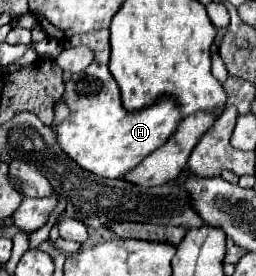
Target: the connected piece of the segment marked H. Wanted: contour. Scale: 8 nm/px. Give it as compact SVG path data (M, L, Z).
M92 62L80 74L72 74L62 100L66 100L70 108L70 118L56 128L60 148L84 170L102 178L122 178L148 154L164 146L182 122L180 106L170 96L160 96L154 104L138 112L124 112L116 80L108 66L98 62Z

